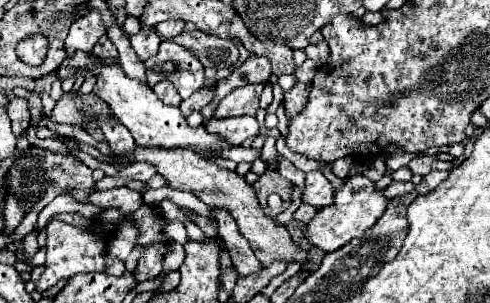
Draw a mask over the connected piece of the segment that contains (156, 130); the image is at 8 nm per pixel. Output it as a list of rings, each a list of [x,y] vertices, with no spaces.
[[[76,51],[76,55],[72,55],[70,59],[64,59],[62,65],[56,69],[58,73],[58,79],[60,81],[66,81],[68,77],[74,77],[76,71],[84,77],[86,71],[92,73],[96,77],[96,85],[94,85],[94,95],[98,95],[98,99],[106,101],[112,115],[132,133],[136,145],[140,147],[150,147],[150,145],[158,145],[158,147],[166,147],[166,149],[172,149],[172,147],[182,147],[182,149],[192,149],[196,153],[202,153],[202,151],[214,151],[216,147],[222,147],[222,155],[226,159],[232,159],[236,163],[240,161],[254,161],[258,159],[258,151],[256,149],[244,149],[244,147],[230,147],[226,145],[218,135],[212,135],[208,133],[202,125],[200,127],[190,127],[184,119],[184,115],[180,113],[178,107],[172,107],[172,105],[164,105],[156,95],[154,91],[146,85],[146,83],[138,83],[136,79],[130,79],[120,65],[102,65],[98,61],[98,57],[94,57],[92,53],[84,53],[84,51]]]

